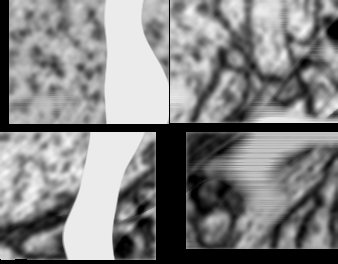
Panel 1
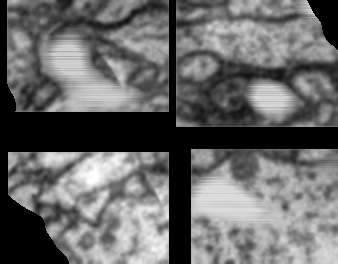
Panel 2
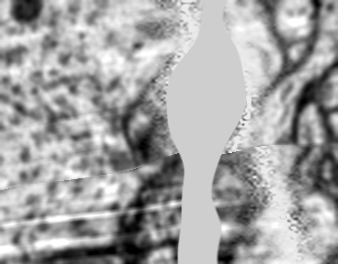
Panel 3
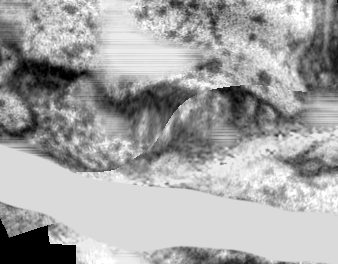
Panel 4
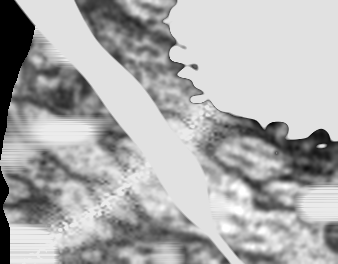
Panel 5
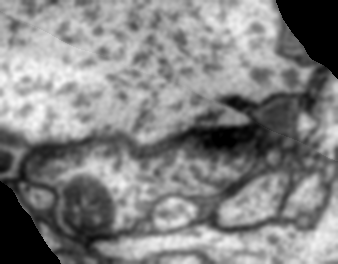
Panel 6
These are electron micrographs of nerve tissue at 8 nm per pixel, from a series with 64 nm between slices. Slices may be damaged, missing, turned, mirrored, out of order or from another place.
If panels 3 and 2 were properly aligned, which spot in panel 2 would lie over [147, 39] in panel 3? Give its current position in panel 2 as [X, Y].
[126, 223]

